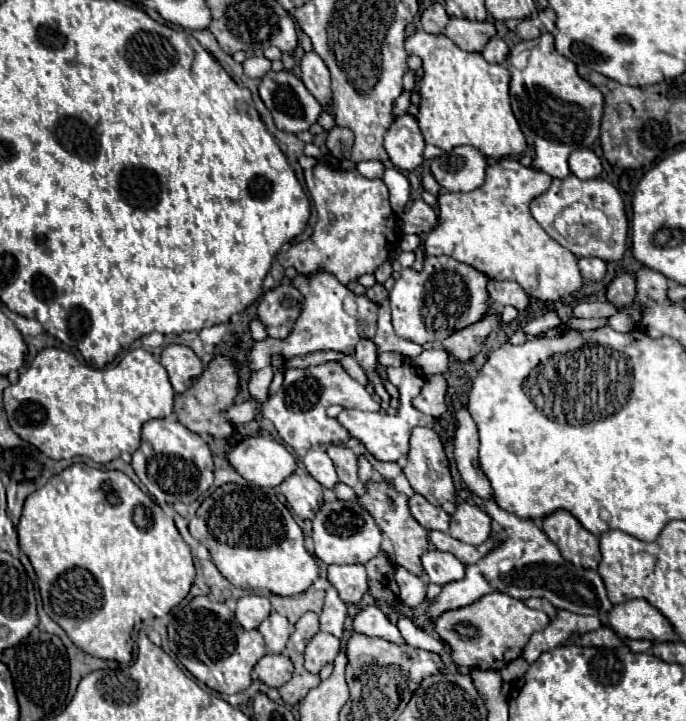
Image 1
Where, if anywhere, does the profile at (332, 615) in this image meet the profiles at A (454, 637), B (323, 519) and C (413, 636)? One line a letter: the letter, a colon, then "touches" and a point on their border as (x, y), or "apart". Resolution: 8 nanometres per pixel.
A: apart
B: apart
C: apart

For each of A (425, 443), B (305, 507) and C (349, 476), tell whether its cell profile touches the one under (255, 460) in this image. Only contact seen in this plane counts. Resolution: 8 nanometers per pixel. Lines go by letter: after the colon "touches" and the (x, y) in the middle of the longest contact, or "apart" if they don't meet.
A: apart
B: touches (288, 475)
C: apart

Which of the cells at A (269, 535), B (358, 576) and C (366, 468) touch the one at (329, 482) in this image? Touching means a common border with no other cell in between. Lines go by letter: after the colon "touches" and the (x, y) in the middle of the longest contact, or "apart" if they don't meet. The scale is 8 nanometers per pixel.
A: apart
B: apart
C: apart

